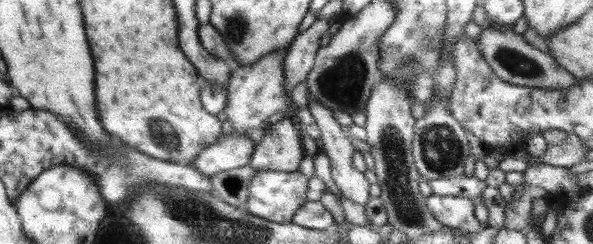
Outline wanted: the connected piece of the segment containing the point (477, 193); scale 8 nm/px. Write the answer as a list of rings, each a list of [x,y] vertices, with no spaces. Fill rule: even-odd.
[[[465,174],[455,178],[438,178],[427,182],[434,195],[458,196],[473,200],[481,198],[483,191],[488,187],[486,181],[481,181],[475,176],[466,177]]]

